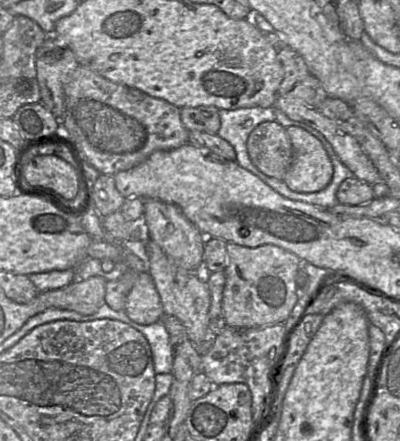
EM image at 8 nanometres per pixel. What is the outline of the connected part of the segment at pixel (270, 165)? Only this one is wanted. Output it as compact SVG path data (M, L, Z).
M276 121L259 124L247 139L247 152L253 165L268 177L282 180L293 157L286 128Z

